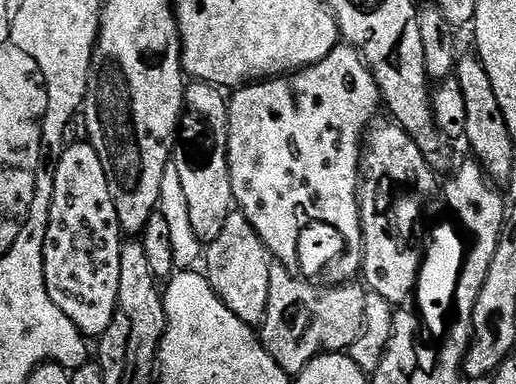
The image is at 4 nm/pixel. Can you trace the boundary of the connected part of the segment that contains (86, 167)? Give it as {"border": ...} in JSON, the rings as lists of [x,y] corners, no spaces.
{"border":[[[82,141],[71,142],[64,149],[55,169],[43,267],[53,304],[73,320],[84,336],[98,336],[105,332],[119,310],[121,248],[125,238],[119,228],[105,168],[101,168],[101,156],[97,156],[90,141]]]}

